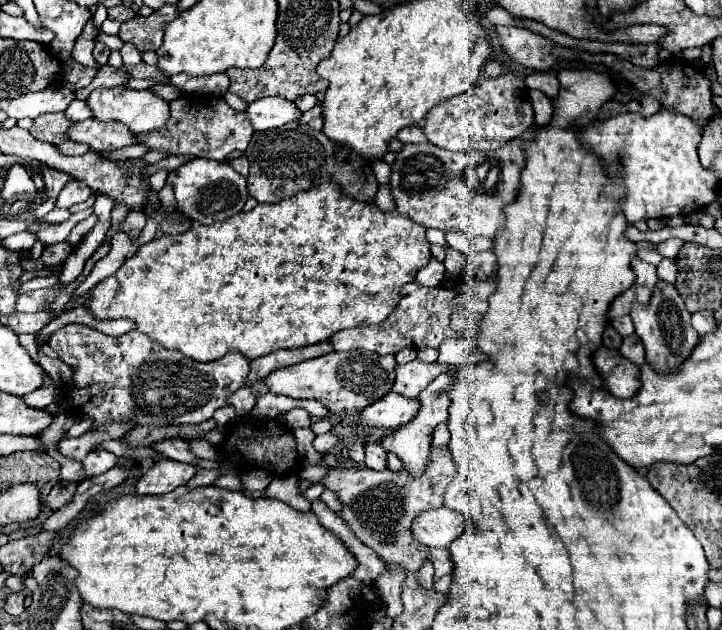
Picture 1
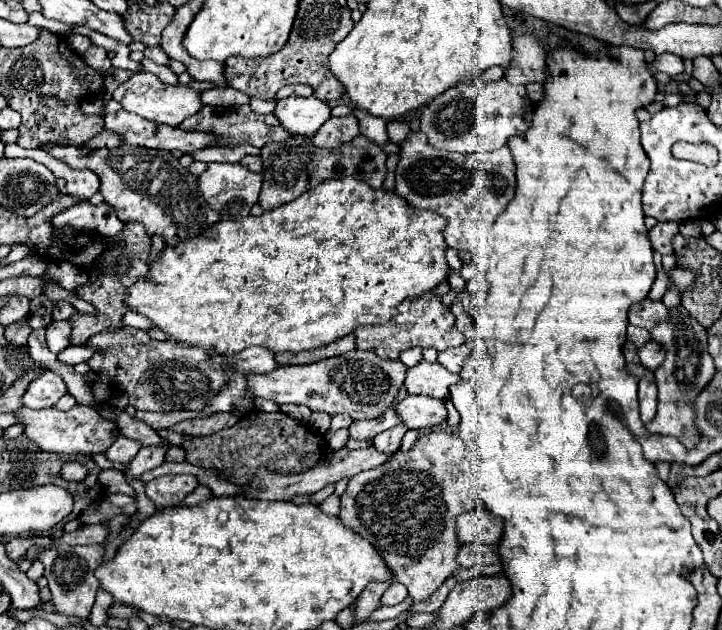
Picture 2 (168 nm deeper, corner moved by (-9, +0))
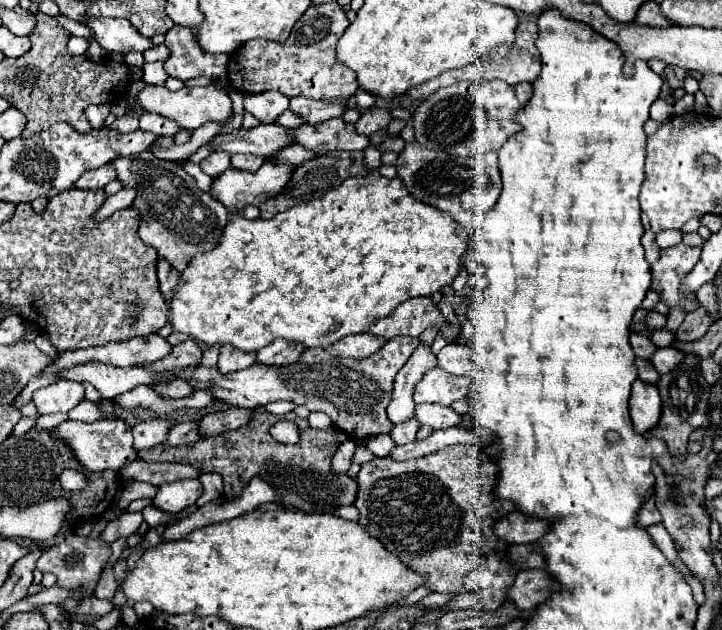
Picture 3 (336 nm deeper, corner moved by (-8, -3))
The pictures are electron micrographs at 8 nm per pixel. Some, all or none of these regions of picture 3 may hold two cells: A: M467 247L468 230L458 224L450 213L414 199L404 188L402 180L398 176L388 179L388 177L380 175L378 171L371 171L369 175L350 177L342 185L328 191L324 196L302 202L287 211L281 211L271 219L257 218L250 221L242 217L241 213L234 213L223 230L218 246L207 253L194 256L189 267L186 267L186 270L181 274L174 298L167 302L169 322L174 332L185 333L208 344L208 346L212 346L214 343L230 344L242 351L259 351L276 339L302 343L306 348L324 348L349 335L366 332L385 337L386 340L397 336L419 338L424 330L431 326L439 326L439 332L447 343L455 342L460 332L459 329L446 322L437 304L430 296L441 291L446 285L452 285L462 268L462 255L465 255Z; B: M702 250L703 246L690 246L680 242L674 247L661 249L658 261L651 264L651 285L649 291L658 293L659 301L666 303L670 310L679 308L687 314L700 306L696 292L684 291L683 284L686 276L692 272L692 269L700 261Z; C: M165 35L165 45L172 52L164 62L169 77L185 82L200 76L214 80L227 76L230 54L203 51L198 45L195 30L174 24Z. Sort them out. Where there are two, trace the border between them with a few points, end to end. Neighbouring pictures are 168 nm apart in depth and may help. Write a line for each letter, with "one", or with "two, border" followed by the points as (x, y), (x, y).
A: two, border (429, 296), (413, 296), (405, 300), (386, 316), (377, 318), (369, 326), (369, 331)
B: one
C: one

